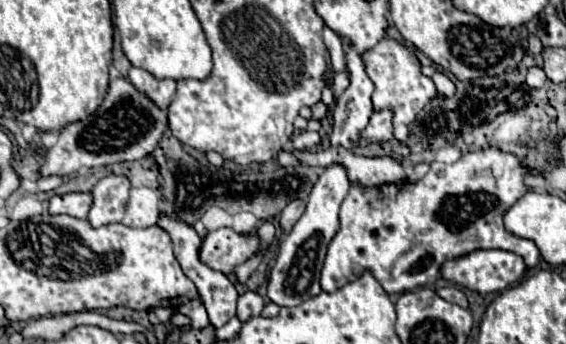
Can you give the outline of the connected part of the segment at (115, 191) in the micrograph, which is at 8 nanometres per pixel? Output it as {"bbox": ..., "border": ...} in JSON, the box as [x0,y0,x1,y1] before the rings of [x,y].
{"bbox":[89,174,129,228],"border":[[[109,174],[105,178],[101,178],[93,190],[93,204],[89,210],[89,224],[93,228],[105,226],[105,224],[113,224],[113,222],[121,222],[123,214],[125,214],[125,204],[129,198],[129,180],[125,176],[115,176]]]}

